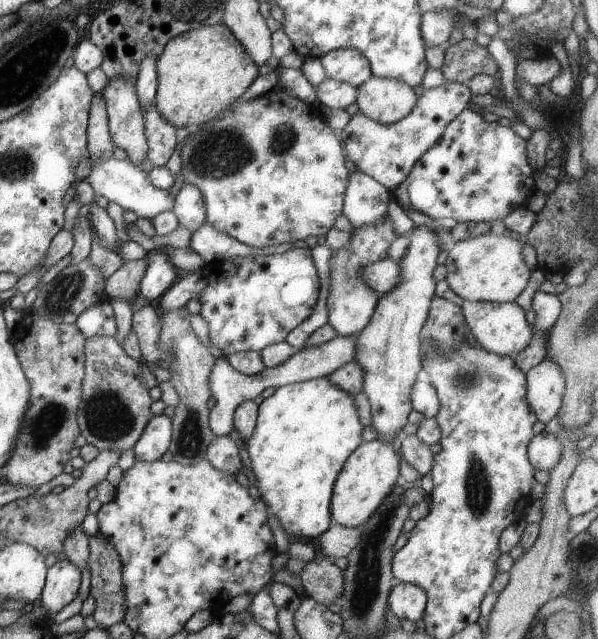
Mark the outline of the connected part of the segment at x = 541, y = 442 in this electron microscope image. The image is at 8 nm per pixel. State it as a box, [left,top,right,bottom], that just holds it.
[527,431,561,471]

